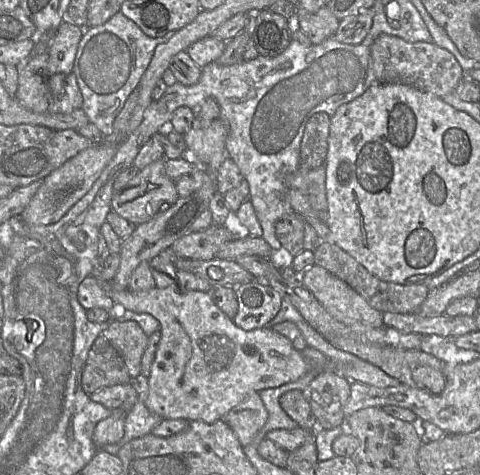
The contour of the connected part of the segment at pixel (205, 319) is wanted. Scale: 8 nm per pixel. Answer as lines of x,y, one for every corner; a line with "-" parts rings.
112,283
104,285
116,307
149,314
160,323
161,339
149,377
144,381
143,402
150,412
162,419
214,423
223,419
232,407
242,402
250,393
296,381
309,370
309,364
288,338
268,327
250,331
241,329
215,304
209,292
183,292
158,287
135,292
116,289

